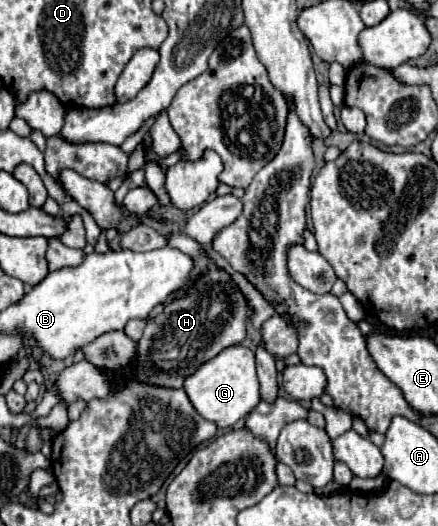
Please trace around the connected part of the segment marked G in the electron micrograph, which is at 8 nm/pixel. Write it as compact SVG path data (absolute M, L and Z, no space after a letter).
M246 346L224 348L218 356L202 364L190 378L186 378L184 390L202 418L214 422L218 428L232 426L260 402L254 352Z

